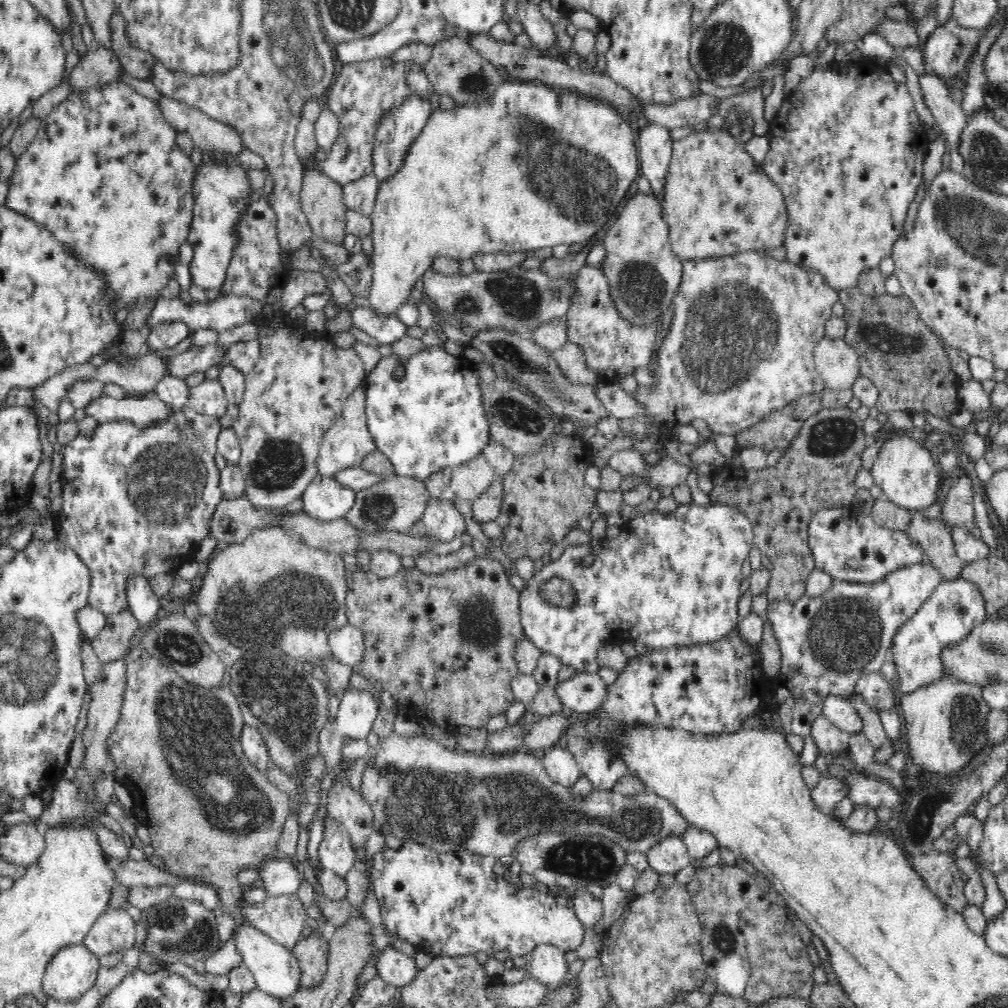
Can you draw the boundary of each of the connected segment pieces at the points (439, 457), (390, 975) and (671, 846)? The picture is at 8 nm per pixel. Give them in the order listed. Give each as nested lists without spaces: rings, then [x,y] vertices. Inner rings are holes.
[[[426,346],[424,351],[407,360],[405,374],[400,380],[393,373],[399,364],[397,356],[386,352],[377,367],[367,374],[364,384],[367,390],[366,412],[370,432],[377,449],[393,463],[395,472],[399,476],[423,482],[445,466],[454,467],[481,454],[489,440],[489,423],[480,405],[480,391],[476,385],[478,379],[472,373],[468,360],[449,355],[442,348]]]
[[[392,945],[378,950],[372,960],[376,977],[396,987],[407,986],[419,972],[415,962]]]
[[[667,836],[659,840],[648,852],[649,868],[659,874],[677,873],[691,862],[688,847],[682,836]]]

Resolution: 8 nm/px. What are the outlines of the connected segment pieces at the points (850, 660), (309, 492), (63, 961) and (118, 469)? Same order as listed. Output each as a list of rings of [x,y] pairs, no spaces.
[[[927,561],[921,565],[897,570],[874,584],[832,581],[828,592],[825,592],[826,596],[822,598],[808,598],[803,595],[796,601],[770,602],[764,617],[770,622],[772,634],[778,640],[781,650],[781,671],[772,681],[771,689],[775,691],[775,687],[778,687],[778,693],[781,696],[775,710],[780,716],[785,734],[794,734],[804,740],[802,750],[796,754],[796,760],[800,766],[813,765],[816,756],[820,754],[810,737],[810,725],[816,716],[821,715],[822,696],[841,694],[850,699],[851,694],[855,692],[858,678],[880,670],[882,664],[890,657],[897,632],[904,623],[918,614],[941,580],[938,571],[932,569]]]
[[[317,474],[302,494],[300,513],[319,522],[344,519],[354,505],[355,493],[328,475]]]
[[[81,943],[66,946],[45,970],[44,991],[61,1004],[74,1004],[94,985],[99,968],[99,960]]]
[[[186,408],[176,411],[163,425],[156,425],[147,429],[138,429],[128,421],[110,421],[98,424],[91,434],[77,435],[65,444],[63,449],[63,473],[64,482],[63,510],[54,517],[57,525],[57,539],[76,551],[82,560],[92,569],[92,586],[90,591],[90,606],[100,610],[104,615],[115,614],[127,608],[127,599],[124,595],[126,588],[126,576],[130,570],[137,570],[146,577],[152,577],[159,573],[173,573],[184,560],[193,559],[194,552],[199,543],[207,536],[208,520],[217,510],[221,502],[221,491],[218,489],[219,470],[215,465],[214,455],[217,453],[217,434],[220,432],[218,418],[199,413],[196,410]]]

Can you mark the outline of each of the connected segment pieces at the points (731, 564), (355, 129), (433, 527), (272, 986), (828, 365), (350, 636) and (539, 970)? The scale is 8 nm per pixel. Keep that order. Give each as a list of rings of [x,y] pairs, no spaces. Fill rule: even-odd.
[[[686,505],[680,506],[670,512],[670,514],[662,514],[657,509],[650,512],[639,513],[638,516],[627,520],[620,527],[620,534],[616,538],[606,540],[602,549],[597,554],[595,561],[588,566],[582,564],[582,558],[587,552],[587,547],[563,546],[561,551],[556,553],[557,561],[547,562],[539,570],[535,571],[534,576],[529,580],[527,587],[522,590],[520,598],[521,623],[525,632],[525,636],[532,639],[538,648],[543,652],[551,652],[560,658],[563,664],[573,665],[576,671],[597,672],[600,667],[595,661],[595,653],[601,644],[622,644],[624,641],[632,641],[638,647],[648,648],[666,648],[666,646],[676,646],[676,644],[696,644],[696,642],[708,642],[708,640],[718,640],[720,636],[724,636],[724,632],[728,632],[728,628],[734,626],[737,622],[737,603],[740,599],[740,582],[742,582],[742,563],[747,558],[748,552],[752,548],[752,524],[739,512],[734,506],[730,505],[710,505],[697,506]],[[552,579],[560,579],[564,581],[565,588],[562,591],[569,604],[554,604],[548,601],[543,595],[543,584]]]
[[[389,55],[384,59],[369,59],[336,69],[330,86],[321,97],[323,104],[336,114],[340,122],[340,135],[334,146],[323,155],[323,159],[320,158],[321,168],[330,178],[343,185],[374,172],[373,140],[384,110],[400,104],[408,92],[434,92],[423,67],[419,63],[400,61],[396,56]]]
[[[430,498],[424,508],[421,521],[428,534],[440,541],[451,541],[456,535],[465,533],[463,515],[447,498]]]
[[[244,925],[234,934],[240,946],[242,959],[244,959],[243,964],[252,972],[256,988],[259,991],[274,997],[278,1002],[282,1002],[296,996],[303,989],[300,964],[290,950],[273,942],[270,937],[260,933],[252,925]]]
[[[822,337],[814,346],[814,368],[823,386],[831,389],[853,388],[860,376],[858,355],[843,338]]]
[[[347,622],[344,626],[328,632],[326,644],[329,652],[341,664],[358,669],[365,653],[365,638],[360,629]]]
[[[545,943],[538,944],[531,952],[532,961],[527,970],[542,983],[556,985],[566,976],[570,976],[569,964],[565,960],[565,952],[556,946]]]

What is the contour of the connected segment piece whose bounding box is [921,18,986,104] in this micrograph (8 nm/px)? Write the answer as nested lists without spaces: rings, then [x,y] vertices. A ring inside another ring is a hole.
[[[954,18],[944,26],[934,30],[923,44],[923,60],[926,71],[929,74],[936,75],[940,80],[946,83],[948,95],[950,98],[960,104],[964,98],[964,86],[966,85],[966,76],[968,76],[968,64],[982,42],[986,30],[967,30],[961,28]]]

